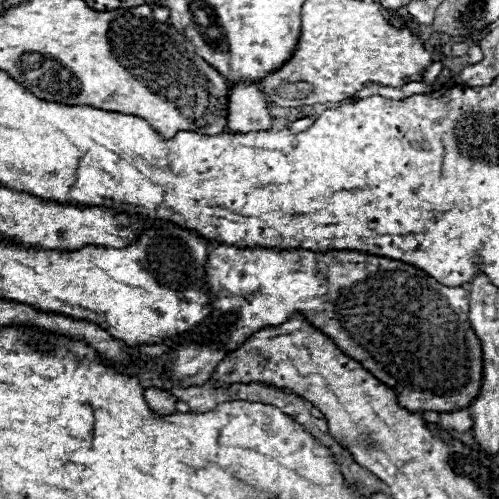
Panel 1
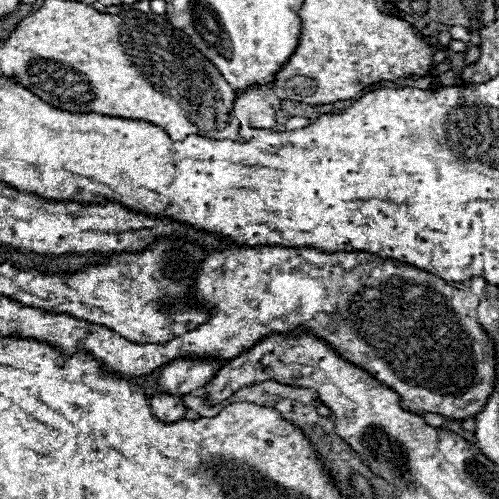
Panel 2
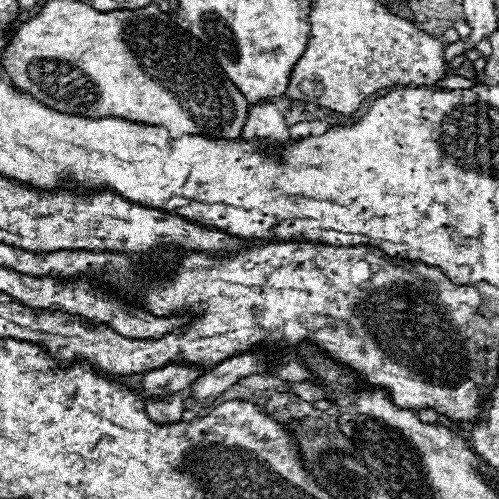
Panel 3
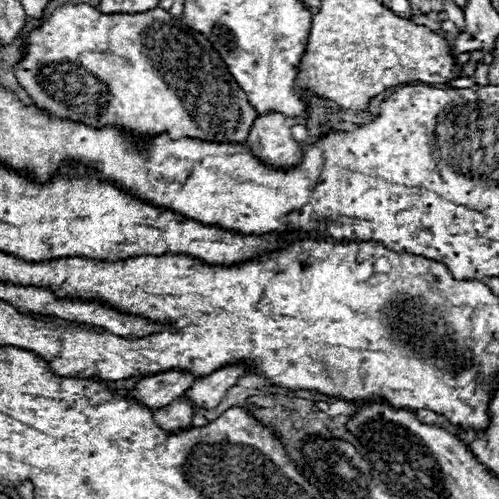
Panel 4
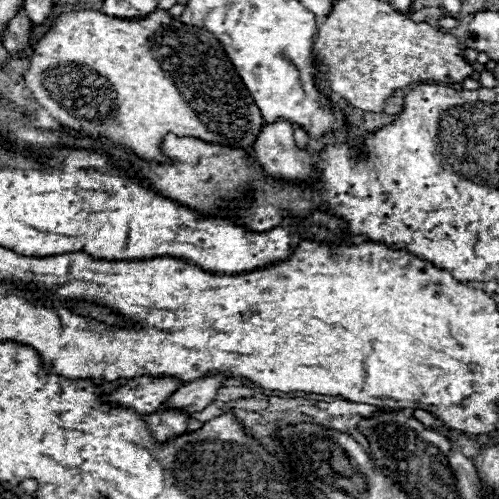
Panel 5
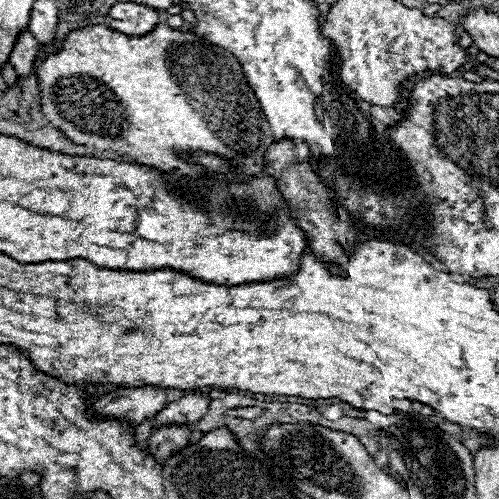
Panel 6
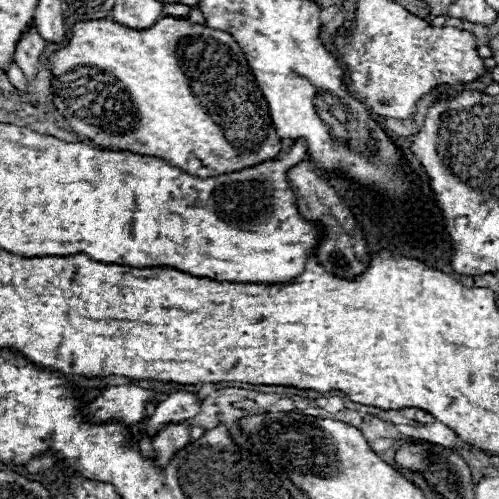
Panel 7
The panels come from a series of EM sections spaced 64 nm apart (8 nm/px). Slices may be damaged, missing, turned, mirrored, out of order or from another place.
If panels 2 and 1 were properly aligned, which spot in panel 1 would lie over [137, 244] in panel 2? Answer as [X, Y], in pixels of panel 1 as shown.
[132, 241]

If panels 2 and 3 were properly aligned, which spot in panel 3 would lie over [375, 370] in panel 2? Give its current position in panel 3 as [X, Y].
[370, 367]

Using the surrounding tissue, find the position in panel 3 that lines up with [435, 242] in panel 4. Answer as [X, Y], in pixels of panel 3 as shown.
[437, 245]

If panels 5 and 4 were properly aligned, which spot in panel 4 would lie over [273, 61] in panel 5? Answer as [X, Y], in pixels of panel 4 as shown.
[272, 61]

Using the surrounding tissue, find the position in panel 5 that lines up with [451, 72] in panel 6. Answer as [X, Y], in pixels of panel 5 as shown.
[461, 83]

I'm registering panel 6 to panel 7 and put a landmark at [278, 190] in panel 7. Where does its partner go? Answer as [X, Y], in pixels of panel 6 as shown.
[278, 199]

